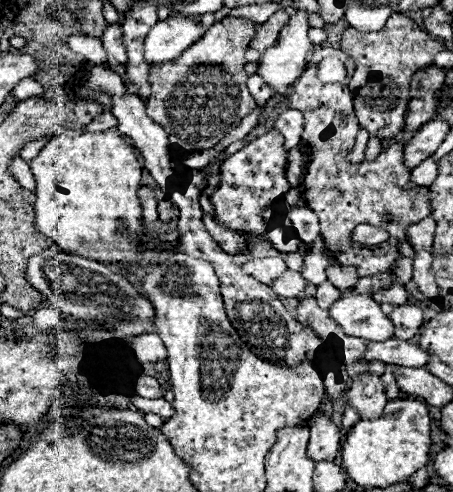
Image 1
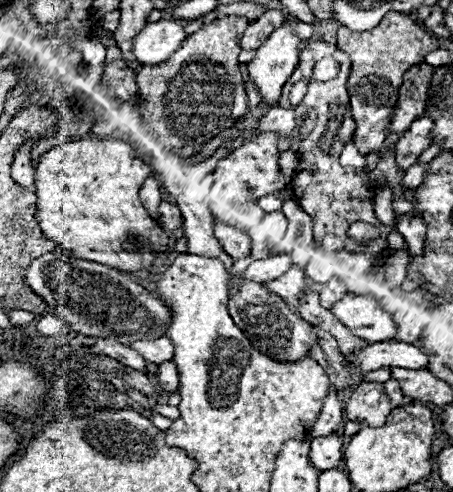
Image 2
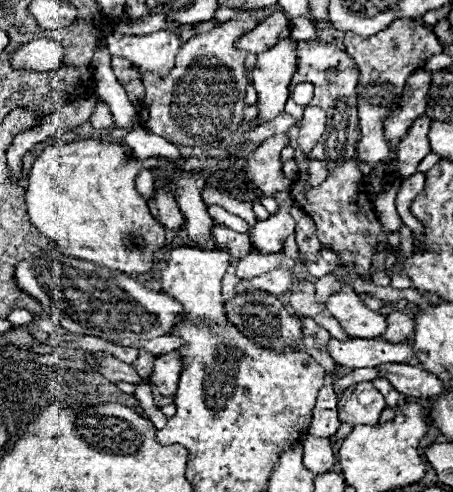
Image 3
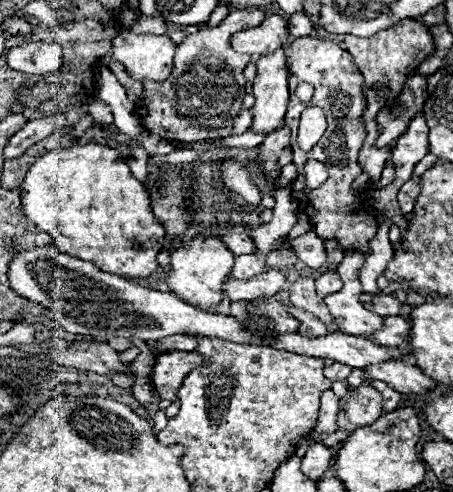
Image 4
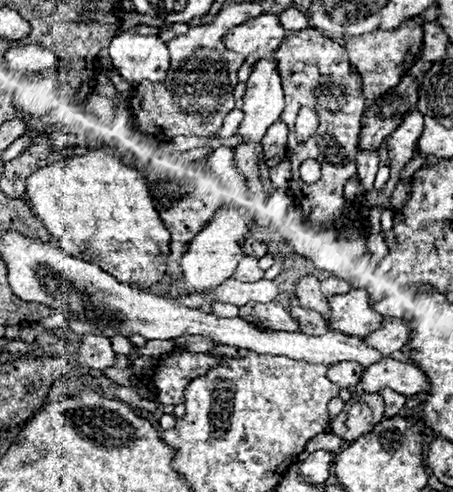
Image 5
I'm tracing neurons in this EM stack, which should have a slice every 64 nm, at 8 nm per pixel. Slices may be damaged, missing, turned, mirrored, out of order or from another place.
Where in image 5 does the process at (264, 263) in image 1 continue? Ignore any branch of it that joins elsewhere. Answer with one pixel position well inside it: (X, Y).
(248, 272)

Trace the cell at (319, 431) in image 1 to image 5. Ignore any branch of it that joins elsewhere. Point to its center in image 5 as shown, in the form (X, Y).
(317, 470)

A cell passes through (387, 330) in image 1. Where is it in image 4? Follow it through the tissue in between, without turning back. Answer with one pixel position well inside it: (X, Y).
(352, 318)

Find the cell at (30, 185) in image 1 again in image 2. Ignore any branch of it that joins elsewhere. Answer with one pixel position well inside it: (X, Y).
(23, 173)

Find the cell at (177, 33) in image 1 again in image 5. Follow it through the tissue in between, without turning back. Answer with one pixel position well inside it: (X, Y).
(138, 57)

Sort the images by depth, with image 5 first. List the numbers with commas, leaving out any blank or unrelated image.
5, 4, 3, 2, 1

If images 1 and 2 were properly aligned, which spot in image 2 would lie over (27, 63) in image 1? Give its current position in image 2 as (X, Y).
(33, 64)

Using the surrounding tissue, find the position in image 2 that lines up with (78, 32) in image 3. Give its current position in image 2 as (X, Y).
(73, 29)

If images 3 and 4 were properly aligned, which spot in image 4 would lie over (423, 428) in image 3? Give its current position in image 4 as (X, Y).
(423, 428)

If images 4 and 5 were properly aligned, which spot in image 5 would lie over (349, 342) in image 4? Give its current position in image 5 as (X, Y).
(354, 345)

